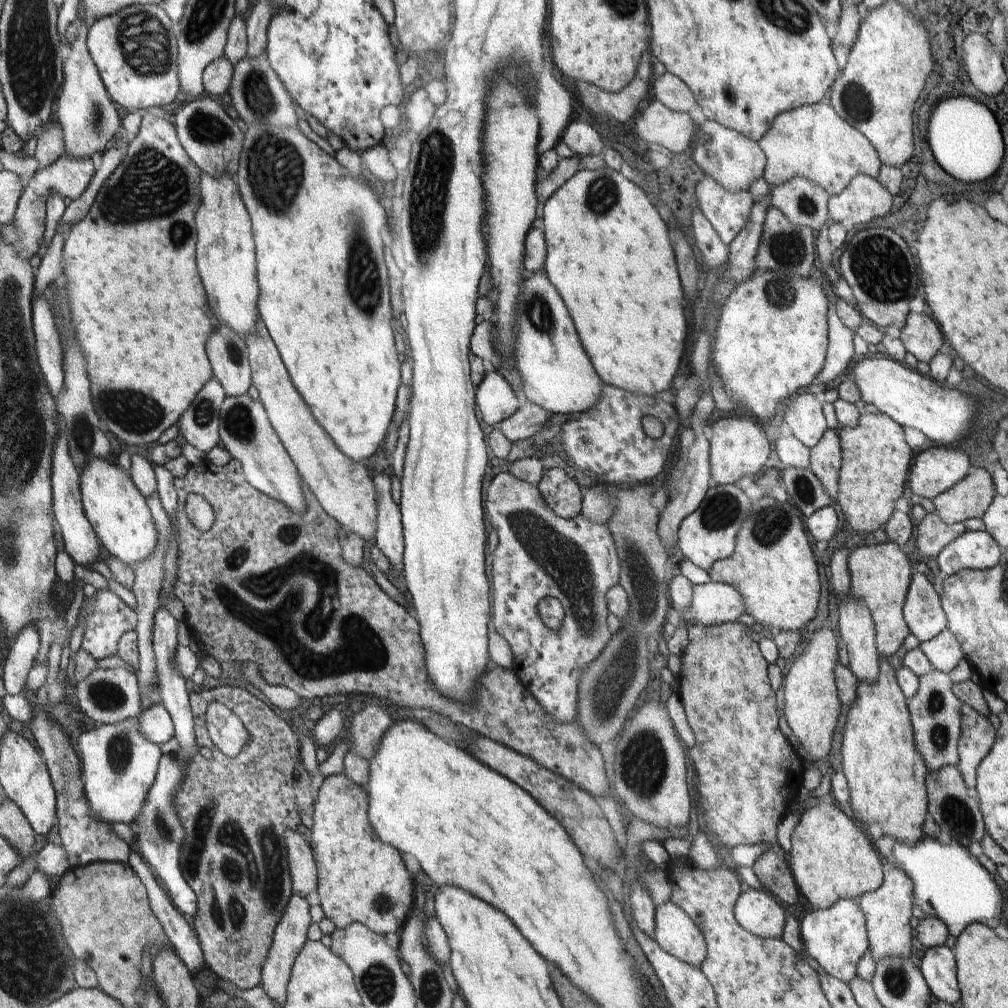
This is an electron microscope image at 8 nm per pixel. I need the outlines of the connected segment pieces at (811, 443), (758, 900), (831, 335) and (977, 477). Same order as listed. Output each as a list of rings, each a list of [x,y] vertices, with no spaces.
[[[813,390],[799,396],[795,400],[795,406],[787,414],[783,414],[783,420],[793,436],[809,450],[819,444],[823,432],[827,430],[825,418],[821,414],[821,402],[817,396],[813,396]]]
[[[745,890],[733,908],[733,916],[741,928],[749,934],[773,940],[781,938],[783,924],[785,924],[785,910],[773,900],[773,896],[761,890]]]
[[[827,304],[827,354],[825,354],[825,364],[819,372],[819,376],[813,380],[813,390],[821,390],[825,384],[829,384],[835,376],[843,374],[849,360],[853,358],[853,332],[843,326],[843,322],[837,318],[837,308],[835,304]]]
[[[973,470],[947,492],[935,496],[935,514],[947,524],[963,524],[965,518],[983,518],[995,496],[995,486],[987,470]]]

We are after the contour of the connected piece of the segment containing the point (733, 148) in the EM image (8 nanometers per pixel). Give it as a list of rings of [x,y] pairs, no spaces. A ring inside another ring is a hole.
[[[703,122],[701,126],[695,124],[693,132],[693,162],[703,170],[705,176],[713,178],[721,184],[727,192],[747,192],[751,182],[763,176],[767,158],[757,142],[745,138],[743,134],[721,126],[719,122]]]

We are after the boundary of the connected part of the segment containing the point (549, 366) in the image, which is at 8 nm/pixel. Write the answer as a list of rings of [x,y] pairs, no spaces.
[[[545,272],[527,274],[515,312],[515,368],[523,380],[527,402],[557,414],[559,418],[585,414],[599,404],[603,380],[583,350],[573,320]]]

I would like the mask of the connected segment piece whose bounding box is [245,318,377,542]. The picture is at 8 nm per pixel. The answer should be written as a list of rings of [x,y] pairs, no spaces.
[[[257,318],[255,334],[247,336],[245,344],[247,344],[249,366],[251,366],[251,384],[259,392],[259,402],[267,412],[269,424],[275,430],[281,446],[289,454],[291,462],[295,464],[301,482],[307,484],[307,488],[313,492],[313,496],[317,498],[319,506],[327,512],[327,516],[335,518],[341,524],[341,528],[355,532],[365,542],[369,542],[377,528],[377,508],[375,508],[373,480],[367,476],[365,464],[345,456],[333,444],[327,432],[317,424],[305,400],[297,394],[287,374],[287,368],[281,362],[277,346],[273,344],[261,318]]]

